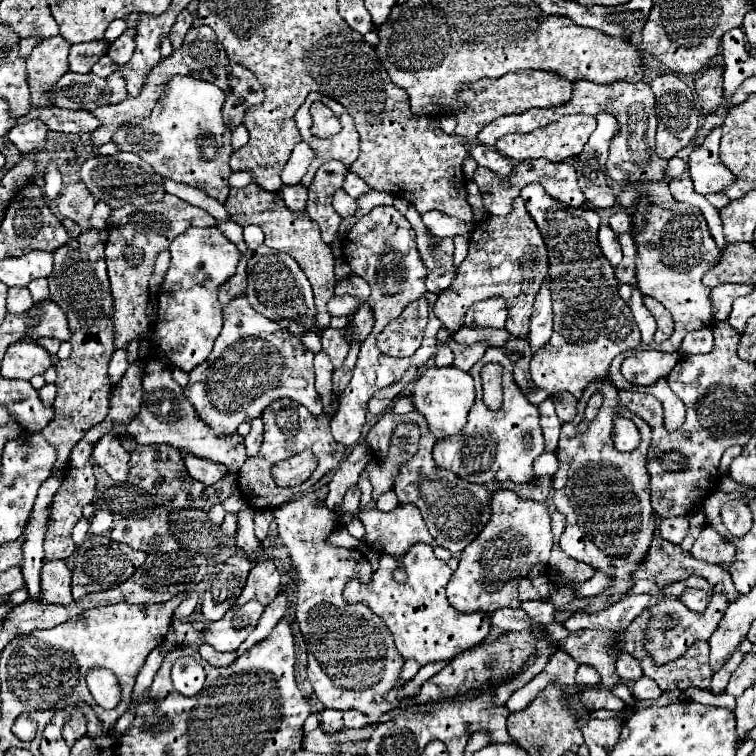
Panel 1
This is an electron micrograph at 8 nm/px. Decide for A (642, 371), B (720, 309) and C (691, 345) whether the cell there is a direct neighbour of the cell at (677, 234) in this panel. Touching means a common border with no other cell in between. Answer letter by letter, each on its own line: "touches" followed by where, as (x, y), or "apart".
A: touches (664, 351)
B: touches (712, 307)
C: touches (690, 331)

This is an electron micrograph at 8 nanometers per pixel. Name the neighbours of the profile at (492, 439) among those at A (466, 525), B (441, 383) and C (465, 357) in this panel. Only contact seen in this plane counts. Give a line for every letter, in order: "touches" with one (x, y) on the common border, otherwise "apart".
A: touches (450, 469)
B: touches (468, 411)
C: touches (479, 358)

